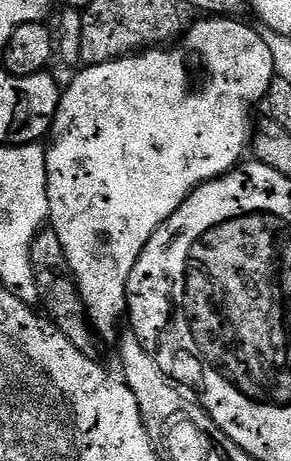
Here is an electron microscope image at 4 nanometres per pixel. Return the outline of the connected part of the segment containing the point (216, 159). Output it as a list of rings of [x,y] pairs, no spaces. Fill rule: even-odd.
[[[201,18],[201,21],[188,32],[189,29],[172,46],[150,48],[132,56],[121,56],[111,62],[82,67],[80,69],[82,72],[70,82],[69,89],[66,87],[62,91],[57,116],[53,120],[51,129],[53,145],[48,145],[45,154],[49,224],[55,230],[55,234],[59,234],[59,242],[63,242],[63,254],[67,258],[75,282],[79,286],[79,294],[85,303],[93,330],[102,341],[118,339],[119,331],[117,332],[116,324],[120,320],[126,319],[129,307],[129,300],[125,297],[127,282],[131,278],[131,270],[135,270],[135,262],[139,258],[139,254],[143,254],[151,234],[155,234],[155,230],[159,230],[159,226],[163,222],[167,222],[167,218],[171,218],[171,214],[175,214],[175,210],[179,210],[179,206],[183,206],[183,202],[200,184],[206,184],[208,180],[217,180],[221,176],[225,176],[246,159],[247,149],[253,143],[255,131],[253,107],[264,101],[275,75],[275,59],[273,60],[273,52],[269,49],[268,42],[255,29],[248,28],[240,19]]]

